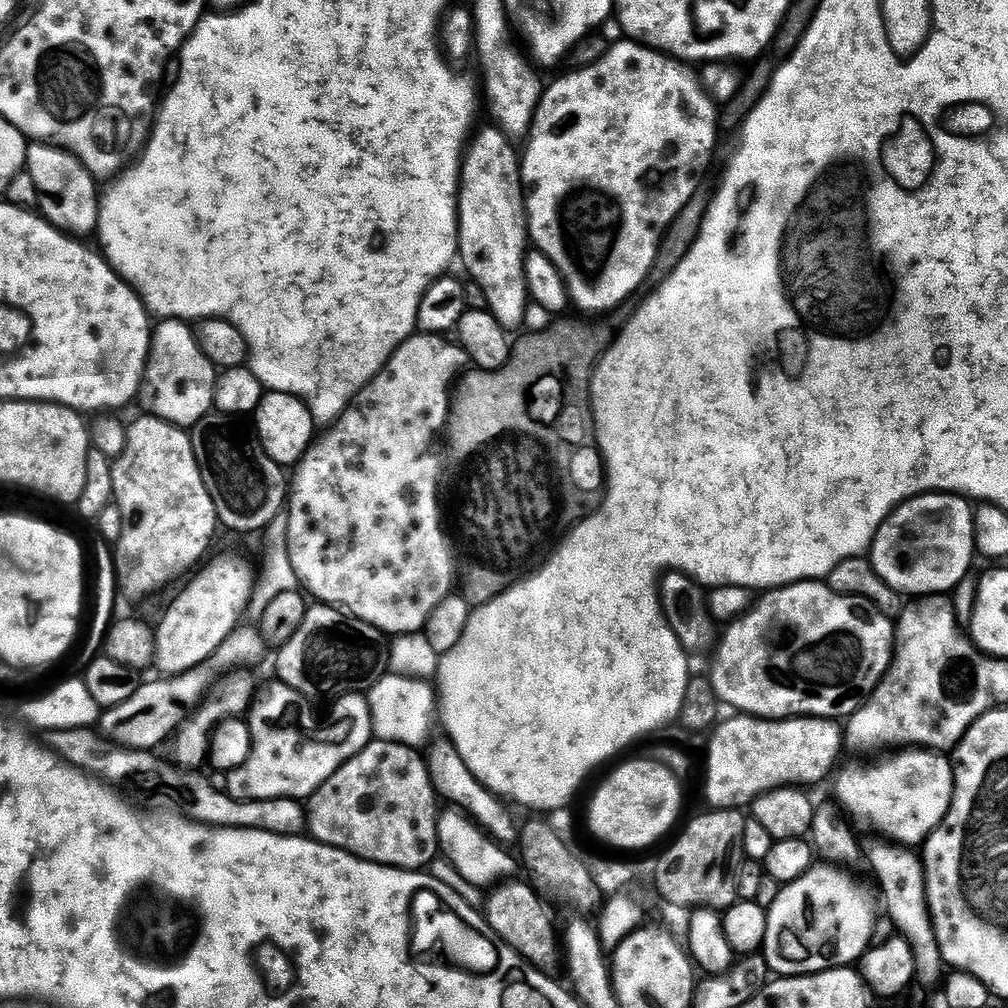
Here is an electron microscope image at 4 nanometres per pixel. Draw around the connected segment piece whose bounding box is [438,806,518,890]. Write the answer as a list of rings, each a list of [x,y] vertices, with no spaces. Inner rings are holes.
[[[448,806],[445,809],[440,812],[438,818],[439,855],[448,860],[450,866],[454,866],[454,870],[458,870],[458,874],[462,874],[462,878],[466,878],[466,882],[470,882],[482,890],[491,889],[501,882],[511,881],[517,875],[517,857],[515,855],[512,857],[504,849],[507,847],[501,846],[493,840],[471,816],[465,814],[461,809],[455,806]]]

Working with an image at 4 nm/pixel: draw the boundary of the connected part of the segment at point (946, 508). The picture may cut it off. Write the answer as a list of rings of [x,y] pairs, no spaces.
[[[925,492],[899,504],[872,539],[874,570],[895,592],[908,598],[951,593],[970,576],[972,559],[978,556],[973,513],[973,505],[965,497],[951,492]]]

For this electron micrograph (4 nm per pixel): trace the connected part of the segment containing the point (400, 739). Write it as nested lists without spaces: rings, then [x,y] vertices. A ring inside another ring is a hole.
[[[385,674],[370,689],[367,697],[375,739],[404,744],[417,750],[423,749],[429,743],[428,734],[432,730],[432,720],[434,724],[434,717],[438,712],[438,693],[428,680]]]

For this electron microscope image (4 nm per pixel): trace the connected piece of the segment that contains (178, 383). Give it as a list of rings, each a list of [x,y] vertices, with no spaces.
[[[161,319],[152,329],[152,345],[148,351],[148,364],[144,367],[142,400],[149,404],[151,415],[192,429],[203,416],[213,411],[216,402],[218,369],[202,354],[195,331],[183,320]]]

